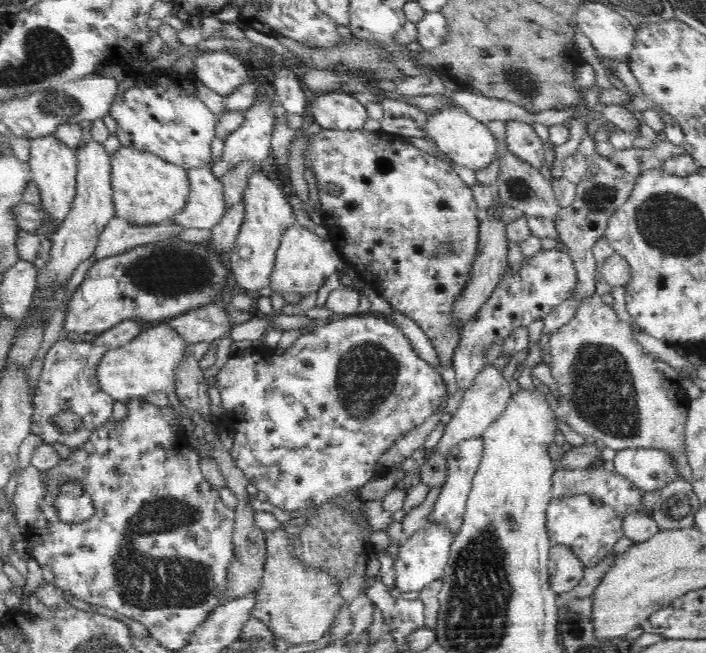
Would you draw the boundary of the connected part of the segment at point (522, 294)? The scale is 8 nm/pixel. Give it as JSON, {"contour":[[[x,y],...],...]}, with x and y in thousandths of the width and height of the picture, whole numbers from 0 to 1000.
{"contour":[[[768,380],[755,394],[741,398],[737,415],[717,417],[704,443],[676,478],[676,489],[667,489],[657,496],[659,505],[642,551],[649,597],[663,600],[676,571],[687,560],[683,530],[694,527],[705,511],[718,516],[722,505],[737,499],[739,493],[752,498],[761,489],[778,482],[790,466],[814,447],[819,430],[817,406],[813,404],[812,395],[792,380]]]}

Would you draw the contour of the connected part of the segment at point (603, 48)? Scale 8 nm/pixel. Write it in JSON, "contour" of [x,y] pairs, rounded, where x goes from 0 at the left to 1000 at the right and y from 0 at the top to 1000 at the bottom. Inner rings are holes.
{"contour":[[[830,2],[819,14],[816,29],[853,87],[891,93],[902,44],[887,26],[851,3]]]}

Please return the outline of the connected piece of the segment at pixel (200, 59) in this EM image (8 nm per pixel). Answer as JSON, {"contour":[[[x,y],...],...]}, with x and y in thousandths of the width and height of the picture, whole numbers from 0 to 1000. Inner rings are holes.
{"contour":[[[329,77],[295,78],[273,87],[273,113],[314,147],[351,126],[346,96]]]}

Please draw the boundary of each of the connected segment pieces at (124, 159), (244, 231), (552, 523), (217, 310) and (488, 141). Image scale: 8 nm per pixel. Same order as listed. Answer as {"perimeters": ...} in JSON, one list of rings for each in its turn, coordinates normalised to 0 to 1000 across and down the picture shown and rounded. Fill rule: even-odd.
{"perimeters":[[[[171,225],[157,245],[163,331],[197,348],[217,348],[244,338],[268,309],[271,285],[265,263],[217,236]]],[[[363,263],[356,270],[344,300],[348,308],[348,331],[327,384],[326,404],[329,426],[343,441],[363,446],[384,438],[399,357],[405,352],[405,346],[418,337],[418,329],[405,297],[390,277],[371,265]]],[[[833,760],[786,763],[779,769],[773,790],[782,833],[807,839],[830,868],[844,867],[885,819],[882,796],[873,790],[870,781],[861,772]]],[[[300,464],[289,472],[268,475],[266,478],[249,484],[237,493],[249,511],[254,511],[263,524],[280,527],[280,524],[300,524],[305,518],[314,518],[319,507],[326,507],[330,496],[323,492],[323,481],[309,464]]],[[[643,161],[630,162],[605,176],[603,202],[636,243],[671,263],[688,256],[703,239],[703,210],[691,190],[674,184]]]]}

